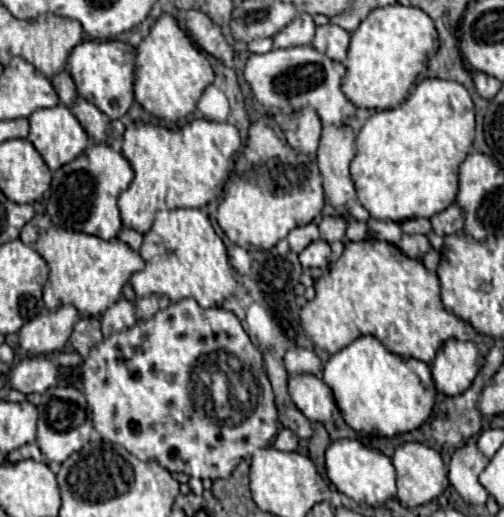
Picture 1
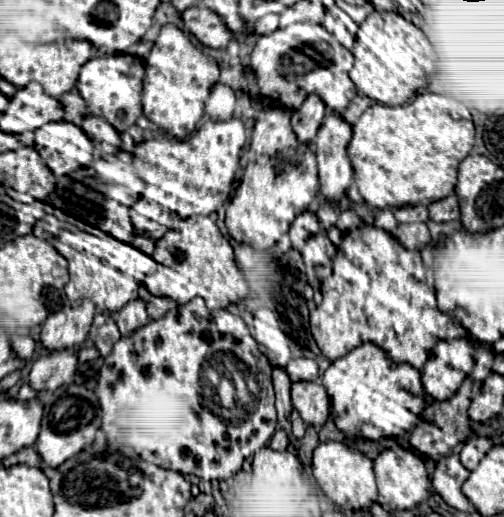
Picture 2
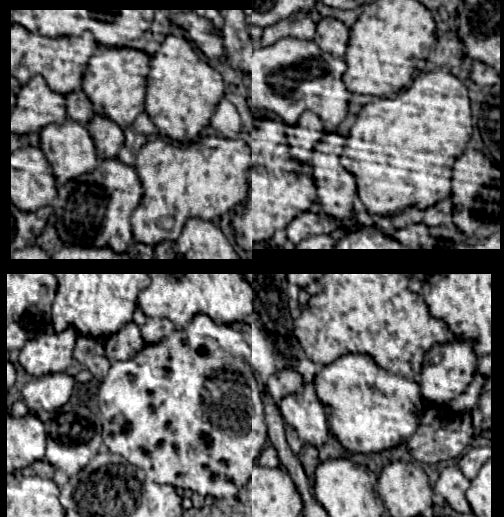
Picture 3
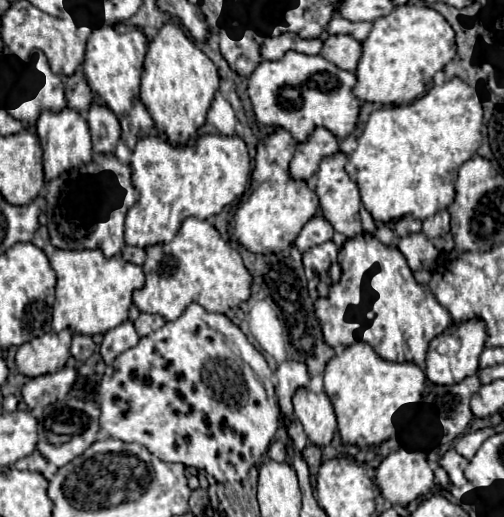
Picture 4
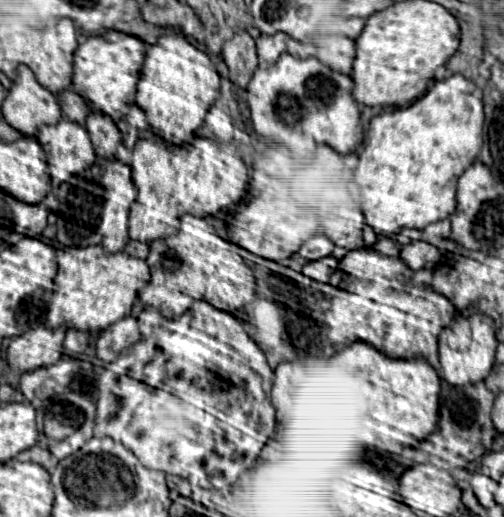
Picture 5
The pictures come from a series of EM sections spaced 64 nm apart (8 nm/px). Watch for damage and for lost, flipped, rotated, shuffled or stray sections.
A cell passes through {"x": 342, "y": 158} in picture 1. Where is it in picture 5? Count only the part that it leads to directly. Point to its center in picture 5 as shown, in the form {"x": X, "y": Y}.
{"x": 342, "y": 222}

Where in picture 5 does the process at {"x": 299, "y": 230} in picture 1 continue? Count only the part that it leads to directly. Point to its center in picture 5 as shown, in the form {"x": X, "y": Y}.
{"x": 317, "y": 249}

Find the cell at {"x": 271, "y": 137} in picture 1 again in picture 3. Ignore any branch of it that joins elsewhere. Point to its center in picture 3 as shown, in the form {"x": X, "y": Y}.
{"x": 273, "y": 187}

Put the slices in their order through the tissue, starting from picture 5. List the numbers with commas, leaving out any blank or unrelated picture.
5, 4, 3, 2, 1

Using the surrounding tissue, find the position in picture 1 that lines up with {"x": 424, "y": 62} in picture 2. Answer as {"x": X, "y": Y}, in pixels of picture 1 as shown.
{"x": 424, "y": 43}

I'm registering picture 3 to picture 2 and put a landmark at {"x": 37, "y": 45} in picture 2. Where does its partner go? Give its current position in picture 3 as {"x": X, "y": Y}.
{"x": 38, "y": 33}

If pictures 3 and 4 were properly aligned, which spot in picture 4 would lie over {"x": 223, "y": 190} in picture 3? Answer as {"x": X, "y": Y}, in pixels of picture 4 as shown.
{"x": 219, "y": 187}

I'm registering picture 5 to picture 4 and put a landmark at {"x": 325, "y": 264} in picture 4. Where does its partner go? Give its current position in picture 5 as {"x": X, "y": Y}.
{"x": 324, "y": 274}

